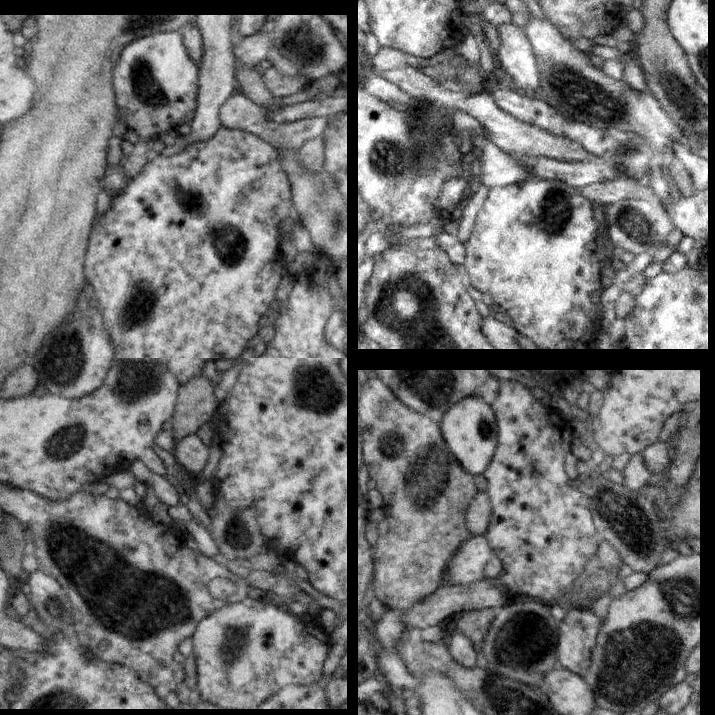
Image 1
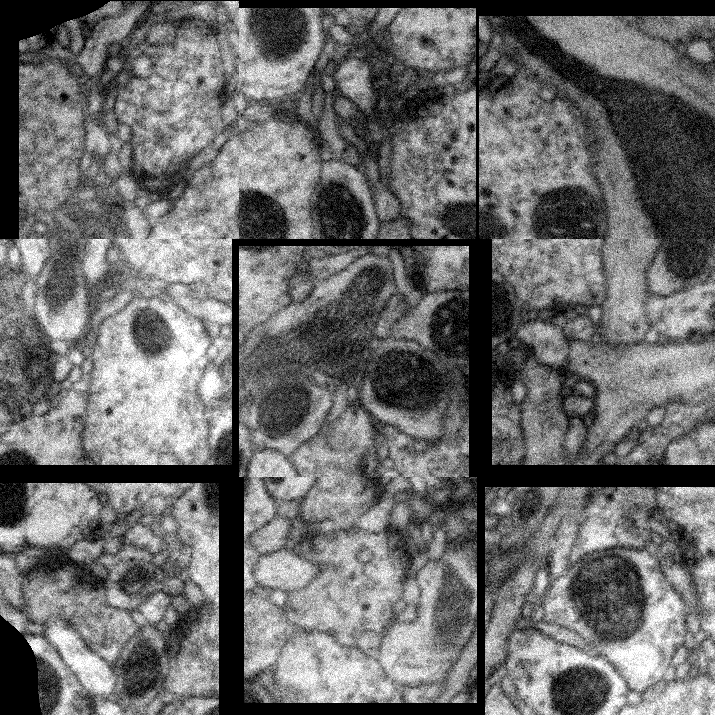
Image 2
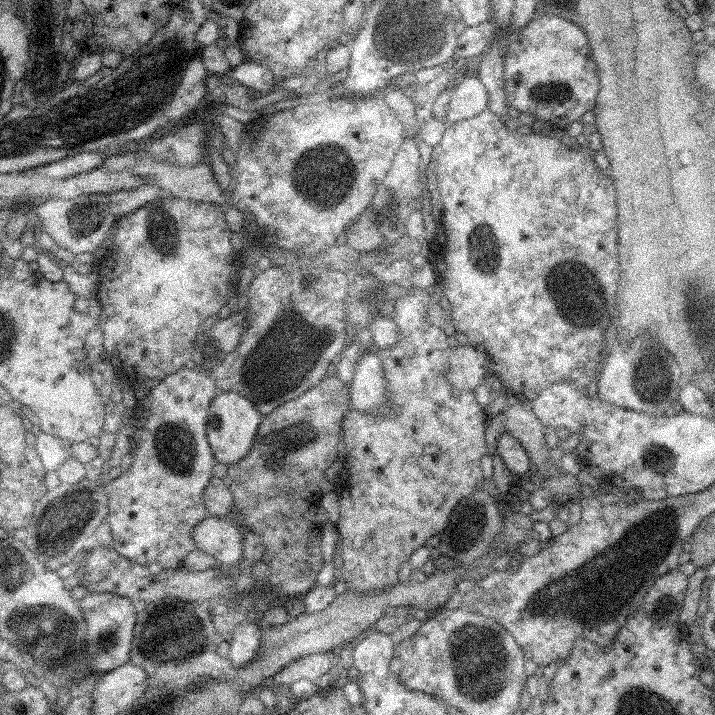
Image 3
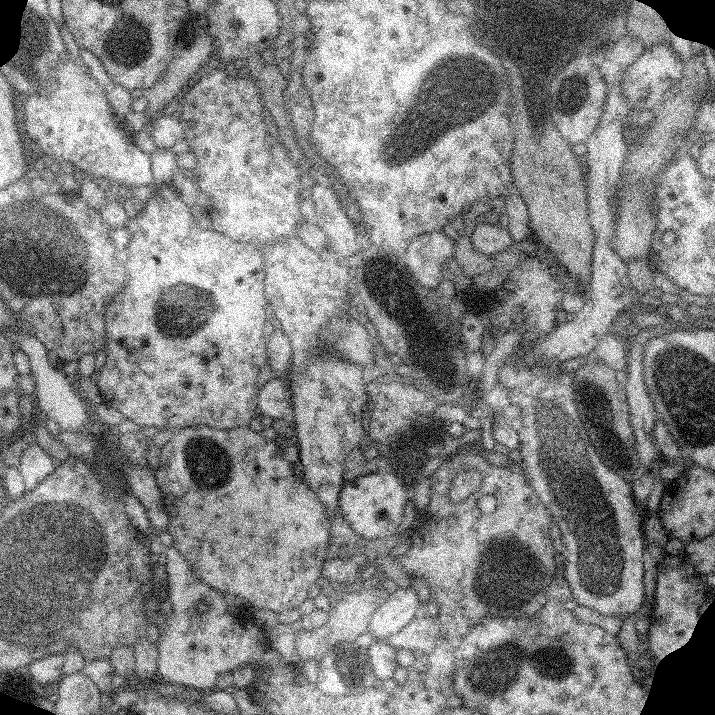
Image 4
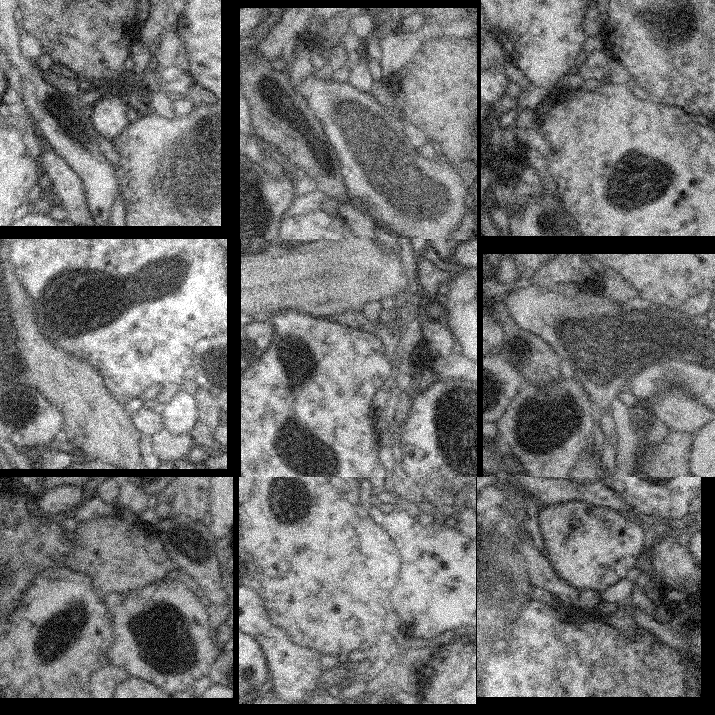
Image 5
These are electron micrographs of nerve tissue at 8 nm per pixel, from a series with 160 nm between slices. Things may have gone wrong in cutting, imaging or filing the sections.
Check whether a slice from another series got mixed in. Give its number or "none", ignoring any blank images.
none

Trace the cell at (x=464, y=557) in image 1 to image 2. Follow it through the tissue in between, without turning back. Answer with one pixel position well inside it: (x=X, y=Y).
(x=281, y=569)

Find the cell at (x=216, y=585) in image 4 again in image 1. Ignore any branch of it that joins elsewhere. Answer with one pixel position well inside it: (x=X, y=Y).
(x=532, y=249)

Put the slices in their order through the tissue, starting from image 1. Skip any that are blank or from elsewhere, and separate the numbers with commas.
1, 3, 2, 5, 4

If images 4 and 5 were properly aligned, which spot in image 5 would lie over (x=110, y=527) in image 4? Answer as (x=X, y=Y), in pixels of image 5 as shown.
(x=131, y=212)

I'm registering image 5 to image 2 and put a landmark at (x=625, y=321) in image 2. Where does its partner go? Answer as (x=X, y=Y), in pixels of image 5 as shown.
(x=106, y=433)

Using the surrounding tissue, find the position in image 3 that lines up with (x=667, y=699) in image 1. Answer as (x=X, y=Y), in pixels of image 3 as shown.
(x=31, y=687)

